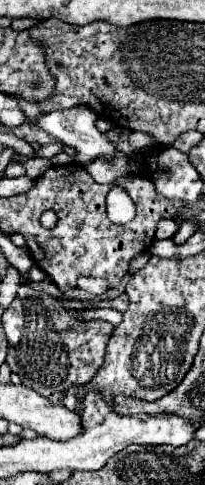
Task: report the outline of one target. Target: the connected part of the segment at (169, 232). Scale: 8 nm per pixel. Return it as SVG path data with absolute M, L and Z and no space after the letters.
M159 219L157 231L155 231L157 239L171 239L175 233L177 233L177 225L173 219Z

